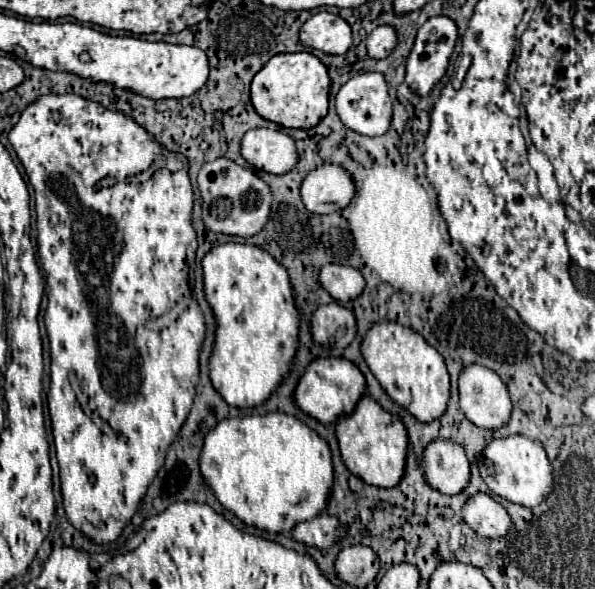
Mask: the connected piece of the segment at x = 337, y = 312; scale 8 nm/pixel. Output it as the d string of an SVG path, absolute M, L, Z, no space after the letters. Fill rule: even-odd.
M337 302L317 306L311 318L311 336L319 346L345 348L355 336L355 316Z

